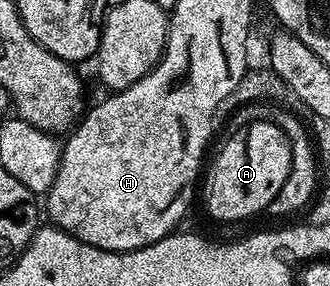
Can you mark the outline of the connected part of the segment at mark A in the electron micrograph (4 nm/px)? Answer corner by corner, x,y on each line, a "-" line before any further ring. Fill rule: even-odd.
274,120
255,121
244,129
239,129
219,149
215,162
211,165
211,174
207,177
207,213
215,221
243,221
246,217
255,217
259,212
270,210
273,199
285,179
289,179
291,166
291,144
283,129

